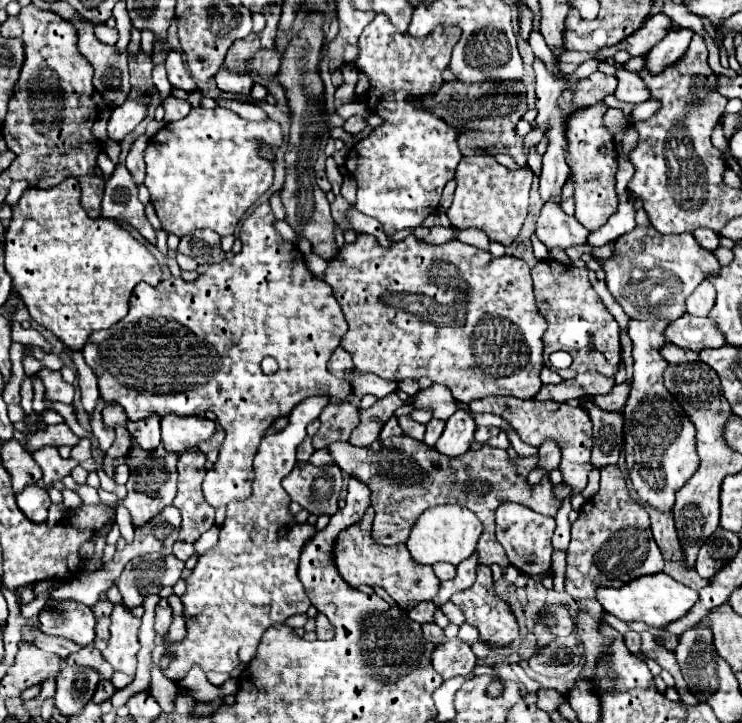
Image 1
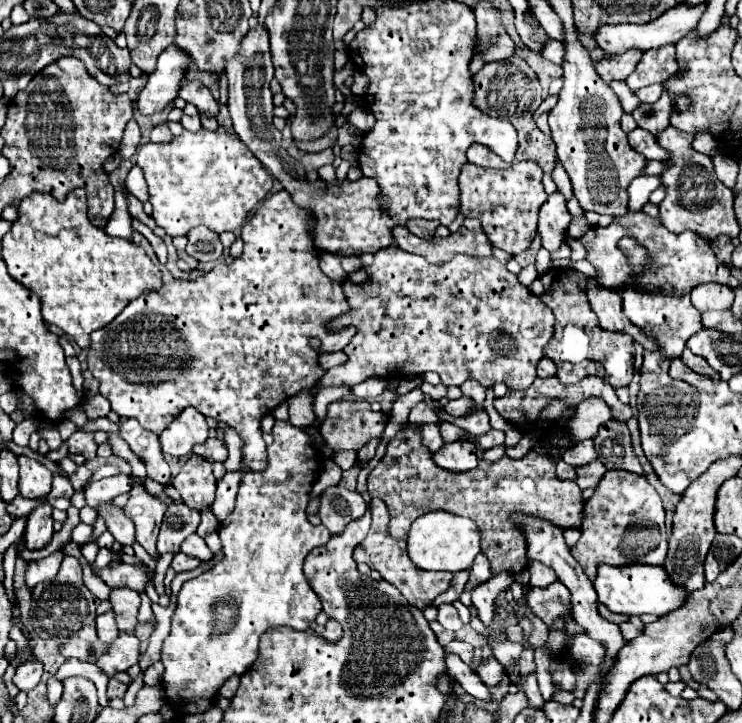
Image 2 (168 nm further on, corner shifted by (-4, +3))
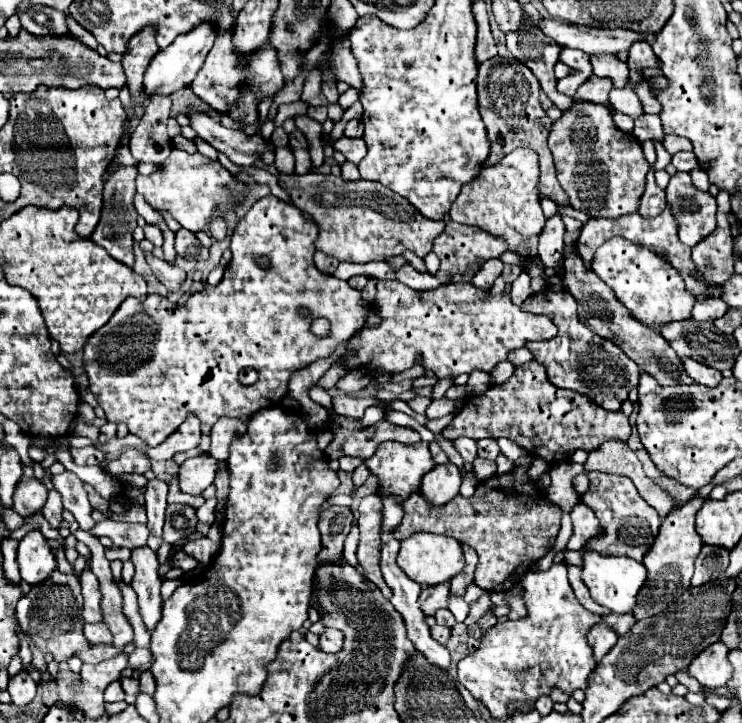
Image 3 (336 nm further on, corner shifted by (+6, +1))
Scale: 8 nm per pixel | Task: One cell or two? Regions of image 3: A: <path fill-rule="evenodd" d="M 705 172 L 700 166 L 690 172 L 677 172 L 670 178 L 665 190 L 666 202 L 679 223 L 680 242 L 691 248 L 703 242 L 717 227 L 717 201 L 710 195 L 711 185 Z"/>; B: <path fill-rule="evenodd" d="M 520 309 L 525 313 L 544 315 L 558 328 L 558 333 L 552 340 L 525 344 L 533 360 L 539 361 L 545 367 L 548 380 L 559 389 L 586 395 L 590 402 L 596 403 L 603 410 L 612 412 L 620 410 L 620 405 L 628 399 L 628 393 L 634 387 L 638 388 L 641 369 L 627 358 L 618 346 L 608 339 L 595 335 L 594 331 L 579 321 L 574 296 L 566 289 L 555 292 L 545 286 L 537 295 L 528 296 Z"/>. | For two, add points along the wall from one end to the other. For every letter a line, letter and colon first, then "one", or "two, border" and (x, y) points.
A: two, border (688, 172), (691, 182), (699, 190), (708, 192)
B: one

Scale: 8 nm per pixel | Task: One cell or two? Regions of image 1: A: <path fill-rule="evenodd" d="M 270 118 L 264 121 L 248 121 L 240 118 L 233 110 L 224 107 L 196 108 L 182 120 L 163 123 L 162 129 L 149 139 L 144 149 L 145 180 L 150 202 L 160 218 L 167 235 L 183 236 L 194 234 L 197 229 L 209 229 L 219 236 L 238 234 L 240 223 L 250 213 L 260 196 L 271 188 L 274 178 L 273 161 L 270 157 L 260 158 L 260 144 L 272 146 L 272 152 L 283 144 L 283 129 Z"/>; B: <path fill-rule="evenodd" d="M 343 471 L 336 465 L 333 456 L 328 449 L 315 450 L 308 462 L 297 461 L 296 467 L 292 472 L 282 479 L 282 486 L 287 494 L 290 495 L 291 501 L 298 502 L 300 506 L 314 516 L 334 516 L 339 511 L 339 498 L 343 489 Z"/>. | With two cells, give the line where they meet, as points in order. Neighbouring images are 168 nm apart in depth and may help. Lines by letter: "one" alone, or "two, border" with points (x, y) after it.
A: one
B: two, border (308, 461), (317, 466), (326, 466), (332, 462), (334, 463)

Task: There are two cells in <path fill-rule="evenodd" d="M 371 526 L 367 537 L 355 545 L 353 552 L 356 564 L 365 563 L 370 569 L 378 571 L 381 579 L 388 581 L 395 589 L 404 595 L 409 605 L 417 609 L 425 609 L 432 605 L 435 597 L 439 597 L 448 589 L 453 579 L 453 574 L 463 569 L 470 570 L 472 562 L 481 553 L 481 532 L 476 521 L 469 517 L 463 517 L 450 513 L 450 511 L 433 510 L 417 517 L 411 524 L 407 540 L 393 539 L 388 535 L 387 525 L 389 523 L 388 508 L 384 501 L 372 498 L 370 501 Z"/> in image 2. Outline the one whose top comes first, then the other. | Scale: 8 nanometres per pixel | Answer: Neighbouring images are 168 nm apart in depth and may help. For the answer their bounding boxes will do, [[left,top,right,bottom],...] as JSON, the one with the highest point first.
[[354,498,453,610],[407,510,481,572]]

